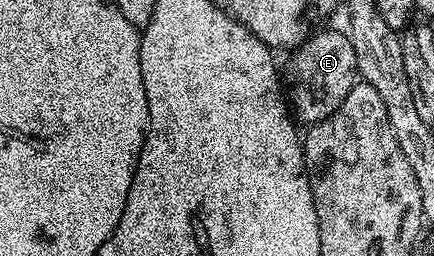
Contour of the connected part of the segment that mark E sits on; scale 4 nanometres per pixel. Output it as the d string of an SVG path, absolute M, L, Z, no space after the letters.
M325 30L307 35L306 39L289 53L290 61L284 64L284 95L292 109L293 115L299 121L303 120L303 125L309 126L319 124L324 118L328 118L348 98L348 90L359 79L358 63L356 62L356 50L352 50L352 42L344 38L344 34L333 30Z

